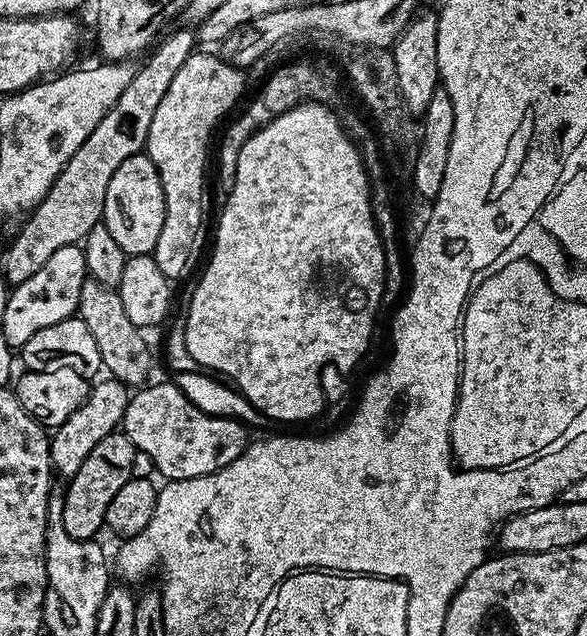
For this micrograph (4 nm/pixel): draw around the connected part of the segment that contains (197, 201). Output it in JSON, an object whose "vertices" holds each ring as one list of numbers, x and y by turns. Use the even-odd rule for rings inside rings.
{"vertices":[[193,52,187,63,175,71,167,95,155,107,155,119,151,119,151,131,145,140,144,152,155,163,155,171,159,171,165,200,163,231,159,231,159,243,155,243,151,256,159,263,159,271,170,279,187,276,202,260,201,248,207,245,201,238,201,228,205,225,205,160,209,157,209,136,221,120,226,120,225,112,245,89,245,77,241,74,244,72,238,66,228,65,216,52,205,52,209,53]]}

